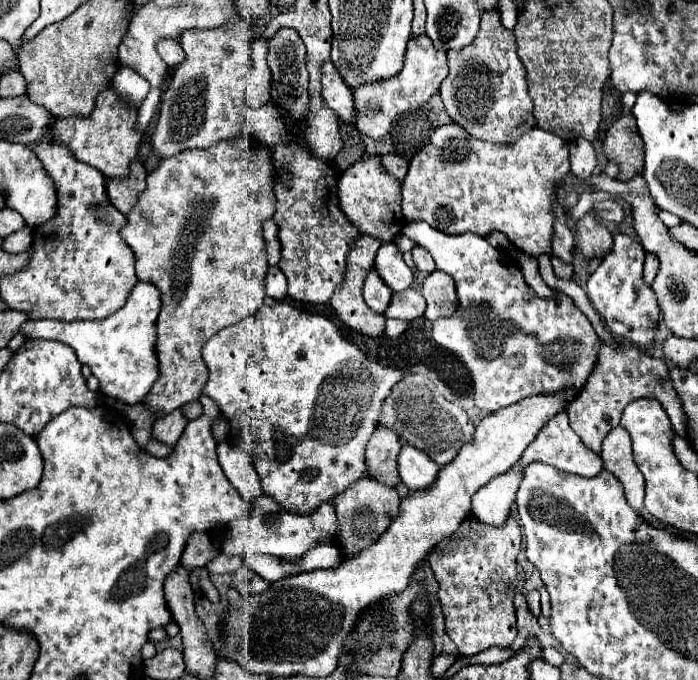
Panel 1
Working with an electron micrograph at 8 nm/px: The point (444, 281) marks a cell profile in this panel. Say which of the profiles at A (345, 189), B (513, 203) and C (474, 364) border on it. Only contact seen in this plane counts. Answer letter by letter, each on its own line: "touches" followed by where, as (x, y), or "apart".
A: apart
B: apart
C: touches (455, 291)

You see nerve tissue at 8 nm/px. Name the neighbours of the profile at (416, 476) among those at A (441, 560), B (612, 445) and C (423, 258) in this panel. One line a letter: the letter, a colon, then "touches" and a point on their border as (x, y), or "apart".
A: apart
B: apart
C: apart

